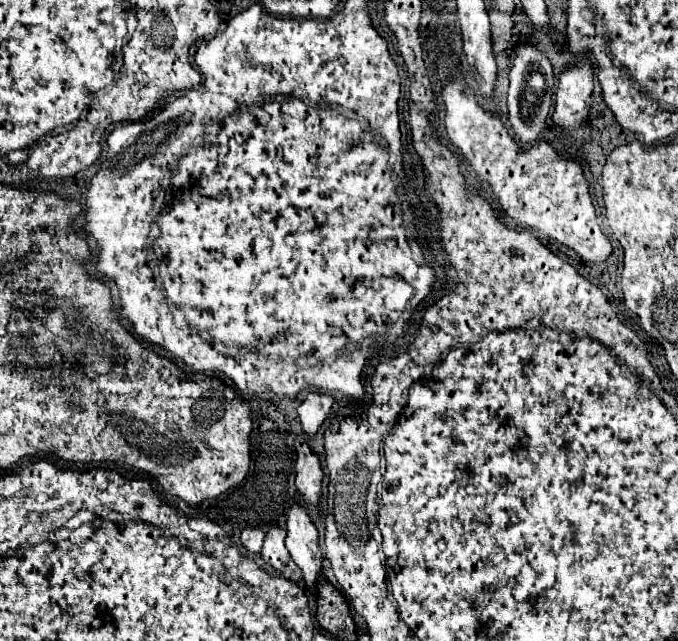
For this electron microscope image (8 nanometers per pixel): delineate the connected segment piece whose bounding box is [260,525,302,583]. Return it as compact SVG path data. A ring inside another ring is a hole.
M272 527L268 533L266 533L266 539L264 539L264 547L262 547L262 559L272 565L282 577L290 579L290 581L302 581L302 573L298 569L298 565L292 561L288 549L284 547L284 537L286 537L286 531L282 527Z

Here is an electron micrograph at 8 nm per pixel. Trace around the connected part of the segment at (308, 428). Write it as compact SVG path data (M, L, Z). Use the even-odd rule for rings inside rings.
M308 393L306 399L298 405L298 417L302 421L304 437L308 441L316 437L318 429L326 421L332 405L334 405L334 399L330 395L322 395L322 393Z

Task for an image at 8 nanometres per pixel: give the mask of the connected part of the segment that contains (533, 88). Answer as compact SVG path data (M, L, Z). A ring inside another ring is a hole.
M522 43L516 49L516 59L510 69L510 89L508 89L508 119L522 147L530 147L546 131L546 121L554 103L554 75L550 61L530 43Z

